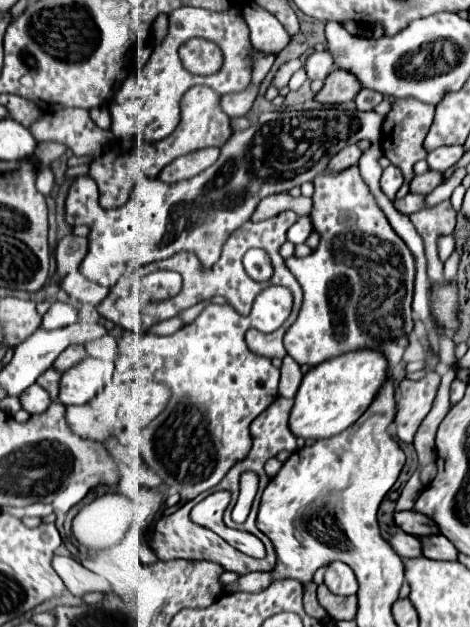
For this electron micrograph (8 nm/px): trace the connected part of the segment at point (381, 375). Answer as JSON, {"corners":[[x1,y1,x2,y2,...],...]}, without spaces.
{"corners":[[356,350,314,366,304,374,292,406,292,434,304,440,332,438,352,426,372,404,386,380,386,358,376,350]]}

